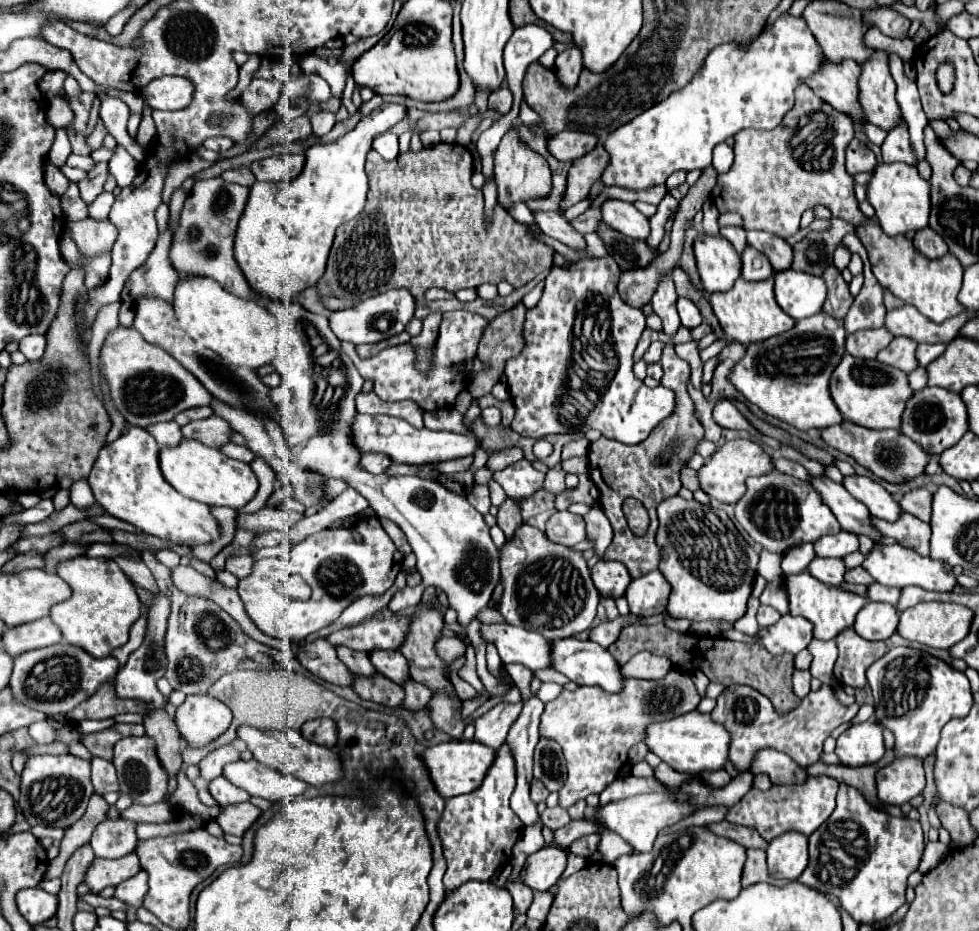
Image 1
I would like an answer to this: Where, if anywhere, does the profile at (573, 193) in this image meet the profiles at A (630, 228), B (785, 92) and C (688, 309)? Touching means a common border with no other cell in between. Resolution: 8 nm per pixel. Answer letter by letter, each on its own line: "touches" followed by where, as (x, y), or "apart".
A: apart
B: touches (607, 161)
C: apart

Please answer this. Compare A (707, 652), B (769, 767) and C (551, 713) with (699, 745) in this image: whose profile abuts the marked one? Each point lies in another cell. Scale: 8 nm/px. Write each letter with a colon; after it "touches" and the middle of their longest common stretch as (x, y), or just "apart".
A: apart
B: apart
C: touches (664, 720)

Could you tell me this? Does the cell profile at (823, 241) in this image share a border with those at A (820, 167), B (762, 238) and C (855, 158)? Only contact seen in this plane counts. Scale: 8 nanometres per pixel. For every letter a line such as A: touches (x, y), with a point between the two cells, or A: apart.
A: touches (844, 220)
B: touches (792, 256)
C: apart

